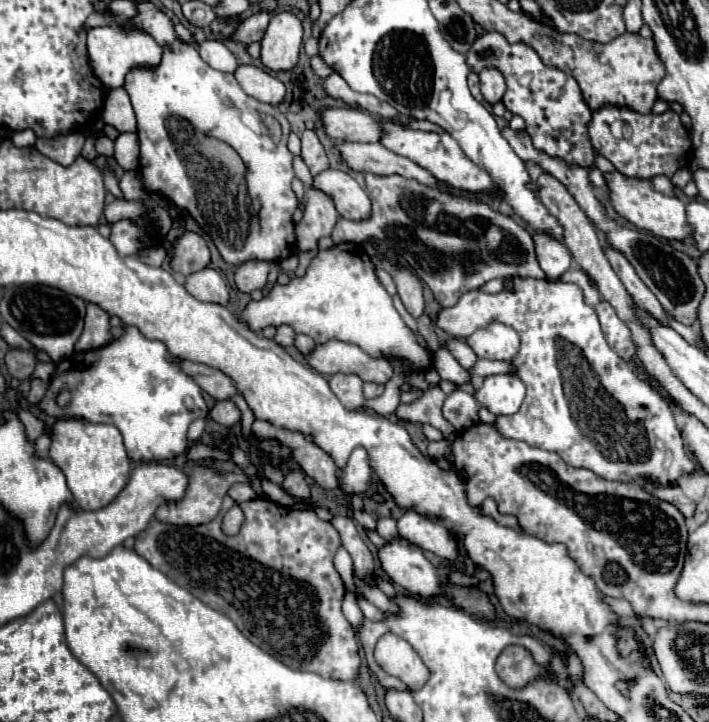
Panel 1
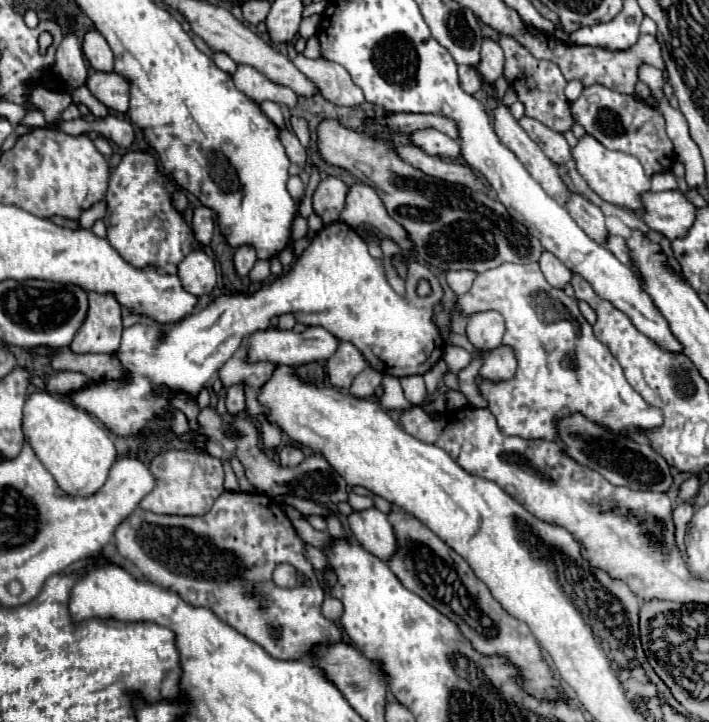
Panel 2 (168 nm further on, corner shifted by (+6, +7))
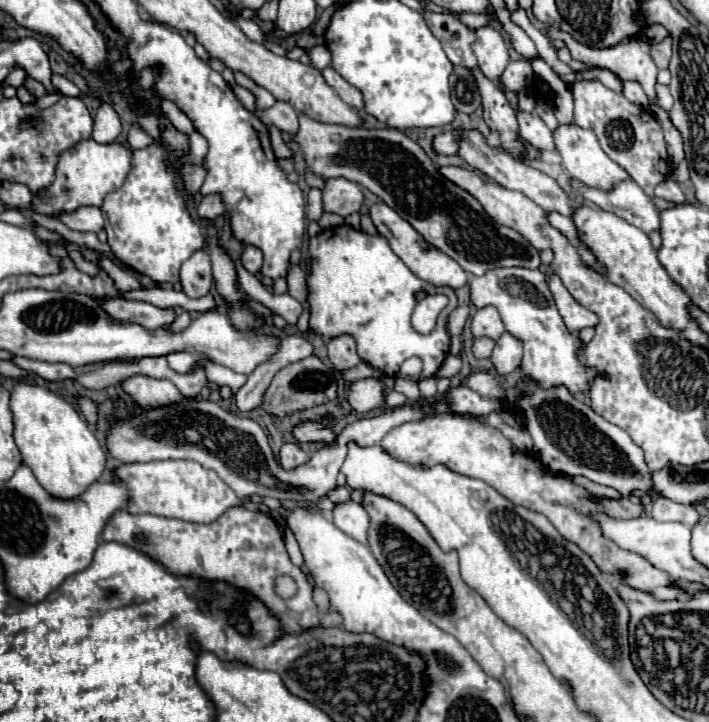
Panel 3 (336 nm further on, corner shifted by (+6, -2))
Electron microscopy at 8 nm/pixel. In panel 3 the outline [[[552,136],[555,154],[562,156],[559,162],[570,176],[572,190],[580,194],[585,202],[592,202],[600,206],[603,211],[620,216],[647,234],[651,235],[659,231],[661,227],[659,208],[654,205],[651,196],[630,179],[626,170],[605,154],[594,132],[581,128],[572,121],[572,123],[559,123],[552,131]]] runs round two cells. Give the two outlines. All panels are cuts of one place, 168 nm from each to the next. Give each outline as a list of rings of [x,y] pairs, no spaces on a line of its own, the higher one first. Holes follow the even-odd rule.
[[[572,121],[572,123],[559,123],[552,131],[552,136],[555,154],[562,156],[562,159],[559,158],[559,162],[567,170],[570,179],[580,180],[587,187],[600,188],[603,191],[609,191],[617,187],[622,180],[630,179],[626,170],[618,166],[614,160],[605,154],[598,142],[598,138],[591,130],[581,128]]]
[[[571,179],[572,190],[580,194],[585,202],[600,206],[603,211],[612,212],[627,220],[635,228],[647,234],[657,233],[661,227],[659,208],[634,180],[626,179],[609,191],[587,187],[580,180]]]

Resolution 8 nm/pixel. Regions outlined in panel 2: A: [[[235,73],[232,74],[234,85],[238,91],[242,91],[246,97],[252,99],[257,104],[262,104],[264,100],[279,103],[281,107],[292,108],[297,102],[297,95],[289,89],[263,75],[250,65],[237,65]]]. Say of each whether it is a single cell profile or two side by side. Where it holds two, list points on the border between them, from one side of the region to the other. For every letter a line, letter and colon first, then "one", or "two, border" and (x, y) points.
A: one

